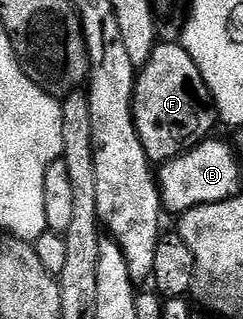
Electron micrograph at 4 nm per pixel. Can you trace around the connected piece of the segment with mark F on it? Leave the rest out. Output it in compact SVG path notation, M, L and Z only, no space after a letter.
M158 41L157 47L151 52L151 60L147 60L147 64L140 67L137 82L133 85L133 119L145 154L153 164L170 162L172 158L185 154L216 131L213 129L219 126L217 103L213 101L211 92L203 80L203 72L199 72L199 64L191 60L180 41Z

